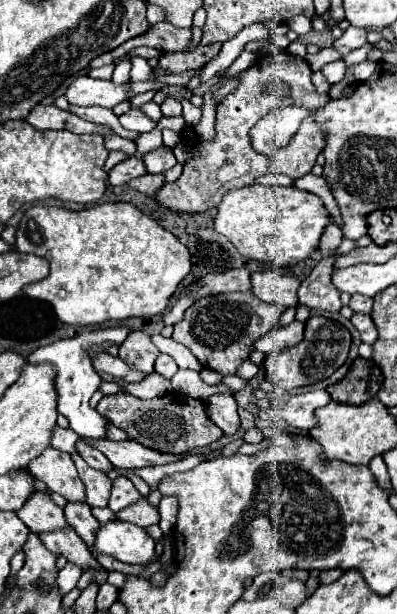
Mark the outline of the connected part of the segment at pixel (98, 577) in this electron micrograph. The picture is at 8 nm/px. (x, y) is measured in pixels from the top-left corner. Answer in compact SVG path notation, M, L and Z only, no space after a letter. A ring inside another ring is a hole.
M83 570L81 578L77 583L79 590L84 590L89 584L98 585L107 581L108 572L106 570ZM87 571L87 572L86 572Z

